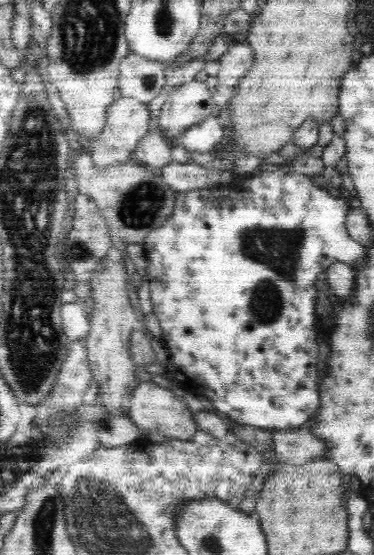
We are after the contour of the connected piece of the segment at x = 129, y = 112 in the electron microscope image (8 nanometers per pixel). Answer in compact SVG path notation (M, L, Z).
M120 97L106 108L104 128L93 142L84 143L85 149L90 152L95 166L99 170L106 170L111 166L122 164L122 162L134 160L133 154L136 145L149 133L149 112L147 105L132 97Z

